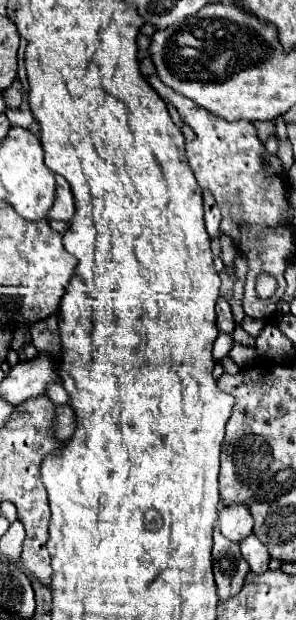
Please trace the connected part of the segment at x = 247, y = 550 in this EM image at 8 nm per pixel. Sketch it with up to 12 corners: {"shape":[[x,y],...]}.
{"shape":[[250,535],[240,541],[252,573],[268,571],[266,547]]}

